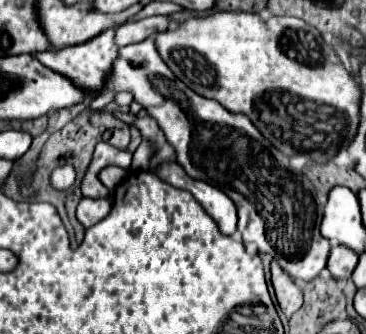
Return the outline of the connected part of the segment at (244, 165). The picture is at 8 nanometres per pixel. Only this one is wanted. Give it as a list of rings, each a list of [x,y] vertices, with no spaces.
[[[147,38],[145,42],[139,42],[135,46],[121,48],[119,58],[115,60],[115,70],[111,72],[111,82],[107,88],[115,92],[131,90],[135,94],[135,100],[143,104],[143,108],[159,122],[159,126],[165,130],[167,142],[175,148],[179,154],[181,168],[195,180],[203,180],[221,192],[225,192],[237,206],[239,224],[237,230],[241,232],[243,242],[255,242],[259,246],[261,254],[269,254],[293,280],[297,282],[309,282],[313,280],[327,262],[329,254],[329,242],[319,234],[319,222],[323,218],[323,208],[317,202],[317,194],[309,178],[301,176],[291,170],[289,158],[281,154],[271,142],[263,138],[263,134],[253,126],[253,122],[245,114],[233,114],[225,110],[219,102],[203,98],[191,88],[187,88],[181,80],[175,78],[175,74],[169,70],[169,66],[163,62],[163,58],[157,52],[155,38]]]

